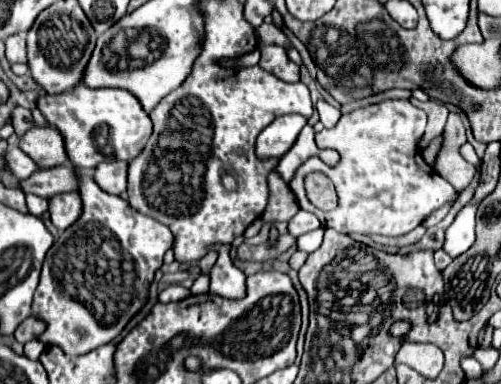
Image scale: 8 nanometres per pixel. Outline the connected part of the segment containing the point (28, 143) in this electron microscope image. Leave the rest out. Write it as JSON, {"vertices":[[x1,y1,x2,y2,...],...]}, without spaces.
{"vertices":[[30,127,20,139,20,149,36,165,62,165,68,159,62,135,54,127]]}

